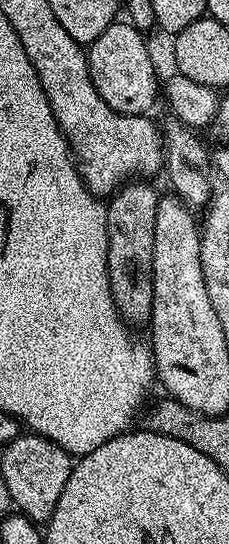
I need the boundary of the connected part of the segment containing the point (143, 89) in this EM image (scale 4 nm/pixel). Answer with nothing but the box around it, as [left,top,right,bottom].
[87,22,158,116]

